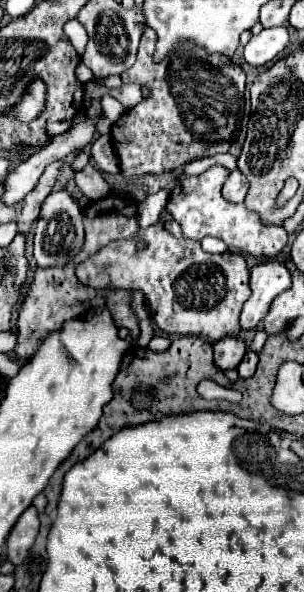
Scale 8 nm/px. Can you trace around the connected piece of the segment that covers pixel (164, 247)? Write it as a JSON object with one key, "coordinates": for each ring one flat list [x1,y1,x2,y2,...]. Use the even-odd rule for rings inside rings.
{"coordinates":[[159,219,155,225,147,229,139,229,131,239,111,241,87,261,79,263,75,269,77,279,93,287,97,291,115,287,115,289,139,289,145,293,145,301,149,307,151,321,165,333,181,333,181,335,207,335,211,341,219,341,229,335,237,335,241,331,239,313,243,303,247,301,249,289,249,267,241,253,225,251,225,253,205,253,199,241,193,241,181,233,181,227,173,219],[143,241,145,247,137,249,137,243]]}

